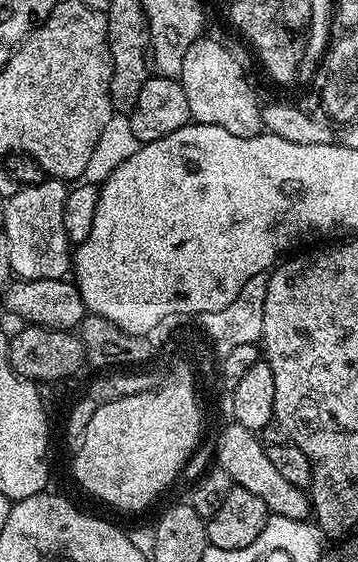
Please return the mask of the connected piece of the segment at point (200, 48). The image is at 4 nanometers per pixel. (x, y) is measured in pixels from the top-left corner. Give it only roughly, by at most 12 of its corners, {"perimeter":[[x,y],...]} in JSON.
{"perimeter":[[202,36],[178,76],[192,118],[235,137],[263,129],[242,61]]}

